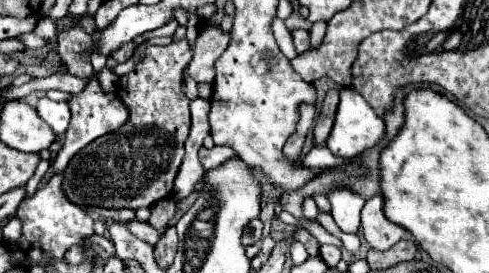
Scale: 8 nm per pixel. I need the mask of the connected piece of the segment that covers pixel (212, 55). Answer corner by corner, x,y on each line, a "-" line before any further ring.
212,17
200,21
198,39
194,43
194,57
190,61
190,77
196,83
212,83
214,81
214,61
226,51
230,43
230,33
222,31

